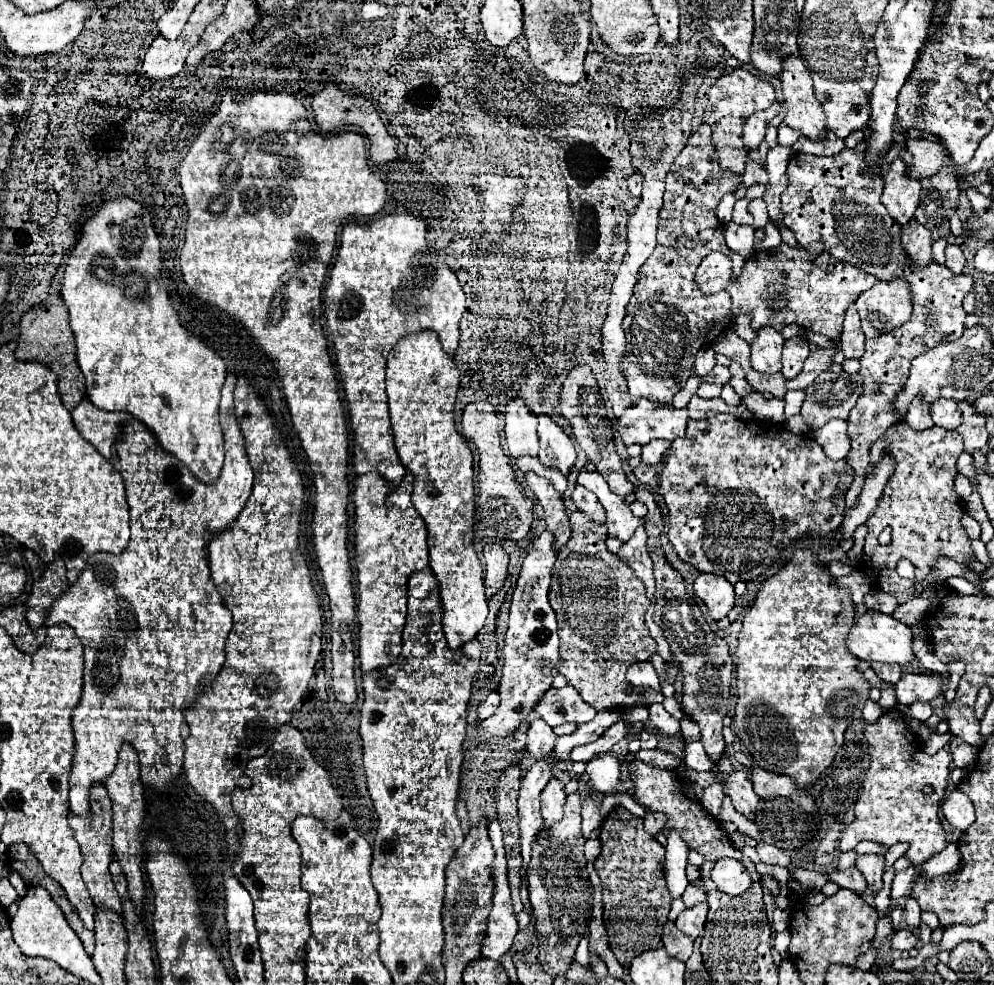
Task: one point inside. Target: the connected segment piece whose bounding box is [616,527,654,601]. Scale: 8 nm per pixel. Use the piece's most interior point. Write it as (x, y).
(633, 553)

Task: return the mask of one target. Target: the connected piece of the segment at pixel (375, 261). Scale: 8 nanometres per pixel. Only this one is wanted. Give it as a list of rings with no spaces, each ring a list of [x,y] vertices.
[[[390,213],[372,221],[350,221],[342,229],[340,251],[334,259],[326,317],[336,349],[350,423],[354,429],[354,469],[358,475],[378,471],[390,483],[400,483],[406,469],[394,447],[384,389],[384,367],[398,339],[416,331],[436,331],[442,349],[454,355],[458,347],[458,323],[466,311],[466,295],[456,275],[438,259],[426,243],[426,223],[410,213]]]

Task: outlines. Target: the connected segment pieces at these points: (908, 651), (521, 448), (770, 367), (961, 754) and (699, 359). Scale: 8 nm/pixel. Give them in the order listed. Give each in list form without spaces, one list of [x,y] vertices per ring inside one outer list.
[[[868,611],[862,617],[856,619],[856,625],[852,627],[846,645],[850,653],[854,653],[862,661],[880,661],[880,663],[896,663],[900,667],[914,663],[916,655],[912,651],[912,631],[904,623],[896,621],[892,615],[884,615],[878,611]]]
[[[516,397],[506,405],[506,443],[512,457],[518,455],[536,455],[538,453],[538,437],[536,437],[536,415],[528,409],[524,399]]]
[[[762,327],[752,343],[752,367],[762,373],[780,373],[784,337],[774,327]]]
[[[952,737],[950,753],[952,753],[952,759],[954,759],[956,767],[968,767],[970,763],[976,761],[978,749],[974,749],[972,745],[966,745],[966,741],[962,741],[958,737]]]
[[[708,345],[708,347],[702,347],[698,353],[696,353],[696,365],[694,365],[694,371],[698,375],[706,375],[712,367],[716,365],[716,351]]]

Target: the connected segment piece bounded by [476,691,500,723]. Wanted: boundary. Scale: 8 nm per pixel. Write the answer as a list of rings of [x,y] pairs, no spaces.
[[[492,691],[480,705],[478,705],[478,715],[476,715],[476,723],[480,723],[480,721],[484,721],[486,717],[490,717],[490,715],[494,715],[494,711],[498,709],[498,701],[500,701],[500,697],[498,697],[498,693],[496,691]]]

